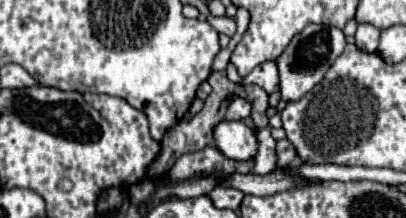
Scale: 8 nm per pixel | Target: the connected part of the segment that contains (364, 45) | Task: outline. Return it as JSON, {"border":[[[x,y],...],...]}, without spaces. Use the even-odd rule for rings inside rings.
{"border":[[[359,24],[357,34],[355,34],[355,44],[363,52],[377,52],[377,48],[379,48],[379,36],[381,36],[381,32],[375,26],[371,26],[371,24]]]}

